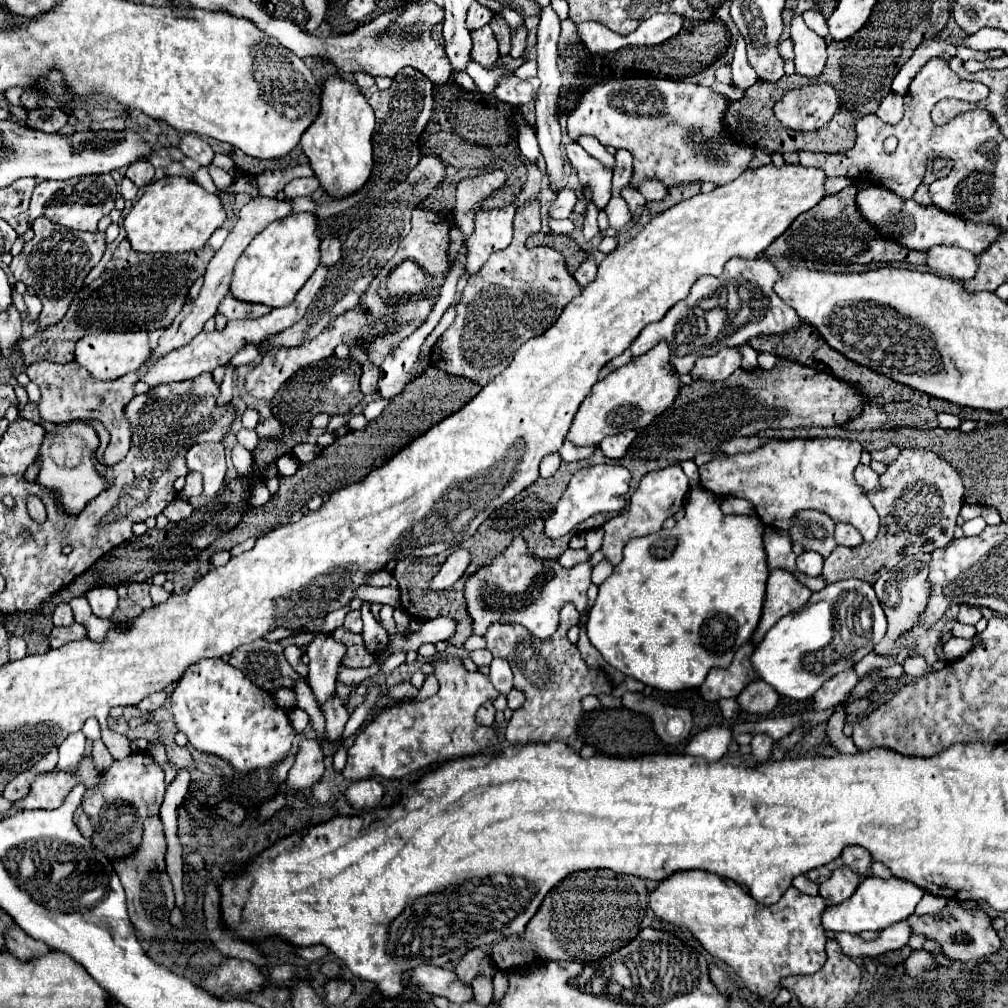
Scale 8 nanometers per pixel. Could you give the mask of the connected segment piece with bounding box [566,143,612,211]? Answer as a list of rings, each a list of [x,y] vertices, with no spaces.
[[[578,143],[566,145],[566,157],[578,173],[582,191],[588,189],[588,197],[602,211],[612,197],[612,171],[592,155],[588,155]]]

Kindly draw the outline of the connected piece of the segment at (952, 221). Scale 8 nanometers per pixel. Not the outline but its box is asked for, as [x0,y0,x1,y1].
[854,183,1000,255]

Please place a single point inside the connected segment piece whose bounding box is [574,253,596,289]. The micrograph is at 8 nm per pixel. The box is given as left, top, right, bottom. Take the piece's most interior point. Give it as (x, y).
(586, 273)

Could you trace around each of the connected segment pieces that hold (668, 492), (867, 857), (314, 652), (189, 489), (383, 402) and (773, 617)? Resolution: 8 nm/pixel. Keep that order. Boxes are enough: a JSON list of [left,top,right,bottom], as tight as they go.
[[602,465,688,565],[842,847,872,877],[306,635,346,703],[182,473,202,497],[363,397,391,421],[752,569,810,645]]

